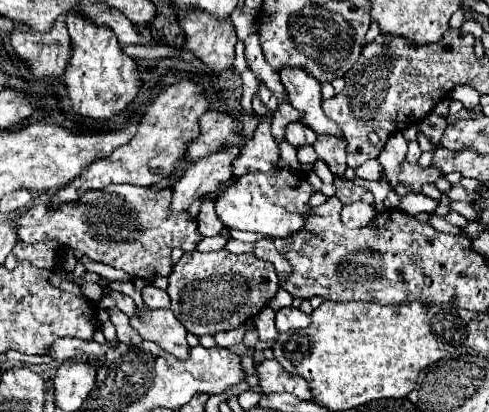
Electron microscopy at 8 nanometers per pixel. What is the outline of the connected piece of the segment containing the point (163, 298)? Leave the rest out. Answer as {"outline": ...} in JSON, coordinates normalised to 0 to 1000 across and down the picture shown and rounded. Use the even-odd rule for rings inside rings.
{"outline":[[[305,692],[288,704],[288,714],[305,748],[313,748],[313,752],[346,748],[346,714],[337,704],[325,704],[325,699]]]}

